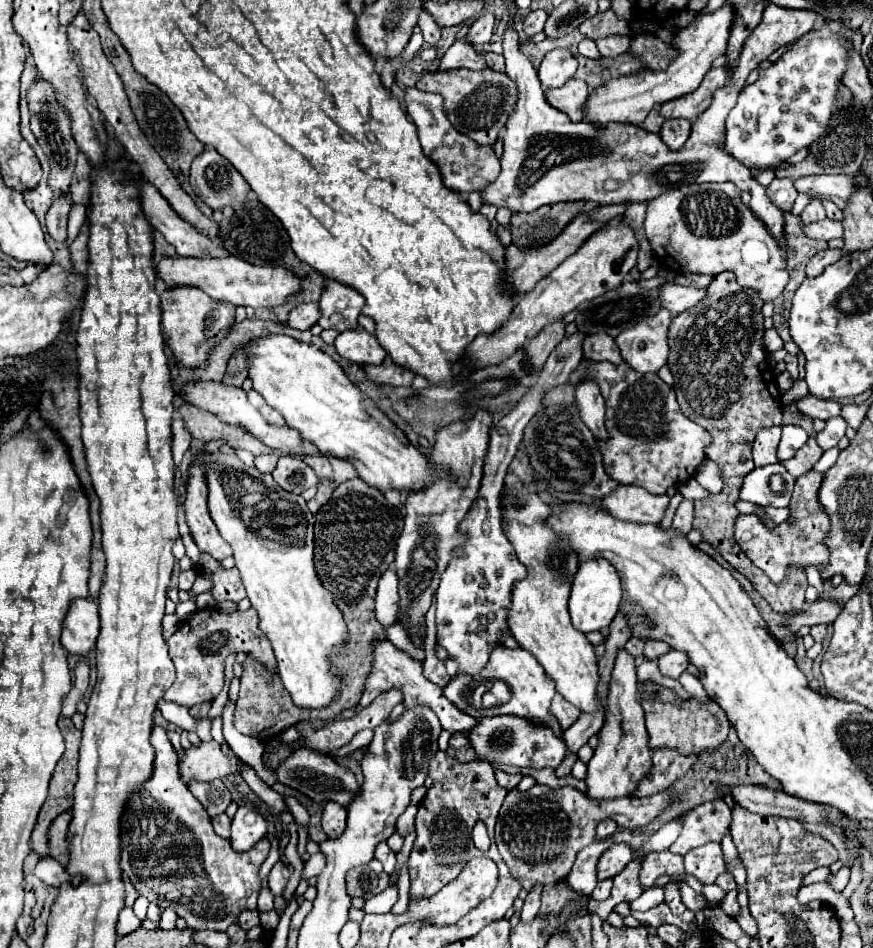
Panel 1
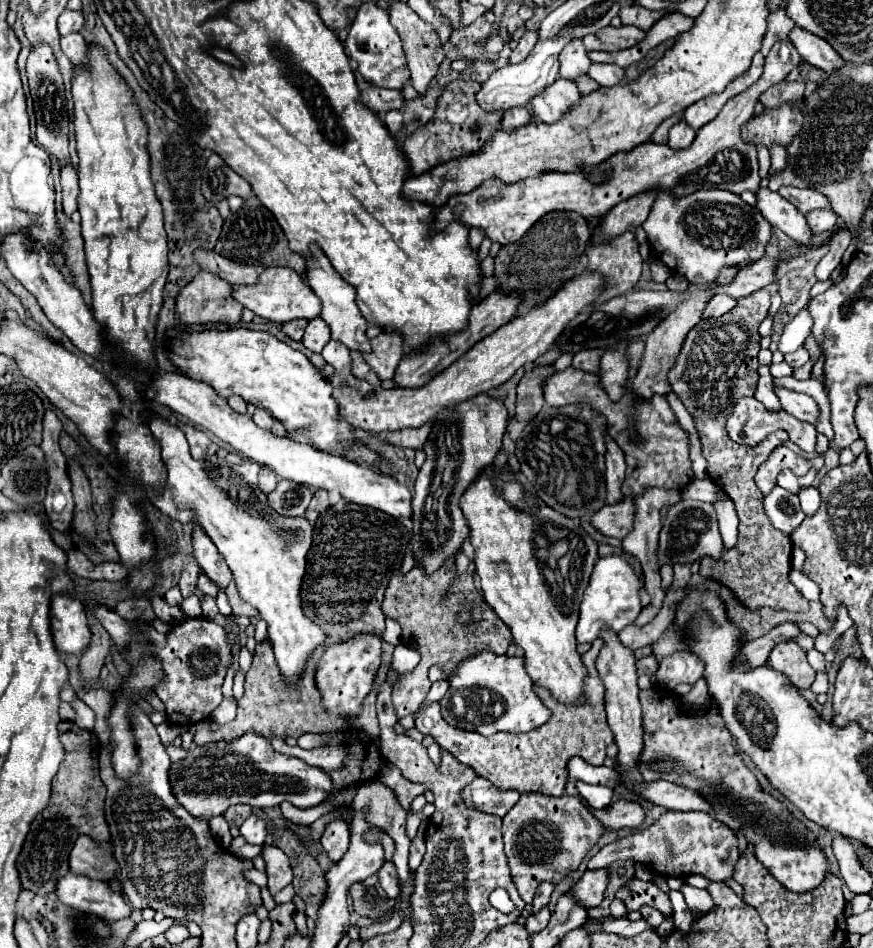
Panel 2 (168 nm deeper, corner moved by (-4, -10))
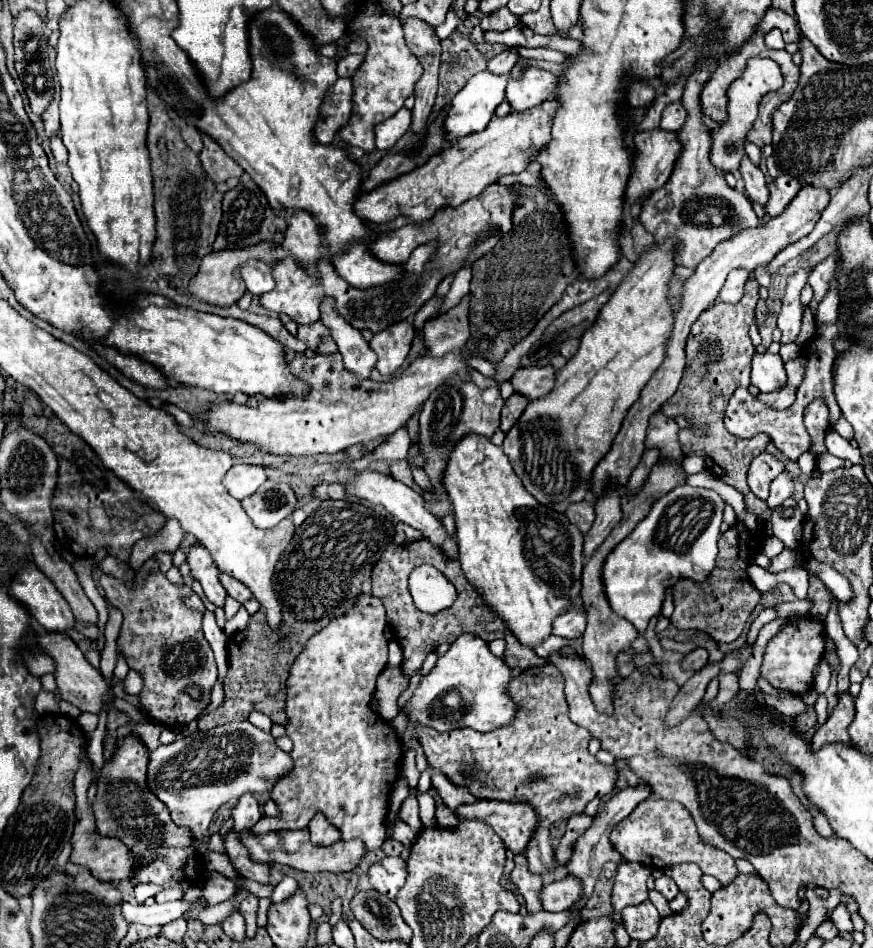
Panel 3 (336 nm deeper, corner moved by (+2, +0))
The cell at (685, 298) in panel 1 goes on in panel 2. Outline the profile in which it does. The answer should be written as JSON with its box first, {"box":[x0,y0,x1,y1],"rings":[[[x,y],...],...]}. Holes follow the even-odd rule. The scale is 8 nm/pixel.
{"box":[704,294,736,318],"rings":[[[716,294],[716,296],[708,302],[708,306],[706,306],[706,310],[704,310],[704,318],[712,318],[712,316],[718,318],[718,316],[730,312],[734,306],[736,306],[736,298],[726,296],[726,294]]]}

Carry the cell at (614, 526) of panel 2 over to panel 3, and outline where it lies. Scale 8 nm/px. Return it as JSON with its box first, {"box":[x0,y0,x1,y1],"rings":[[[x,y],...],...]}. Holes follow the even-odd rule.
{"box":[566,500,596,534],"rings":[[[584,500],[584,502],[576,502],[574,506],[570,506],[566,510],[566,516],[570,522],[574,522],[576,526],[580,526],[580,530],[586,534],[596,518],[596,512],[594,512],[594,502],[590,500]]]}

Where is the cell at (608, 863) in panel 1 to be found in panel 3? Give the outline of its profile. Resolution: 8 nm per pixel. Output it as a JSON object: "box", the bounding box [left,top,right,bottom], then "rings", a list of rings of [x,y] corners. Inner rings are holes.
{"box":[542,876,584,912],"rings":[[[566,876],[542,888],[542,906],[544,910],[550,912],[568,910],[568,906],[574,906],[582,894],[584,894],[584,886],[580,884],[580,878]]]}

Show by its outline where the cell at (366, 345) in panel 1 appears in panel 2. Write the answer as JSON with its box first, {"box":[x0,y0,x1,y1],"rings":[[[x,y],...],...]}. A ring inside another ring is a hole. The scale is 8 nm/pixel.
{"box":[362,332,404,380],"rings":[[[382,332],[372,340],[372,352],[362,356],[372,366],[372,370],[380,376],[380,380],[392,380],[404,356],[404,338],[398,332],[396,334]]]}

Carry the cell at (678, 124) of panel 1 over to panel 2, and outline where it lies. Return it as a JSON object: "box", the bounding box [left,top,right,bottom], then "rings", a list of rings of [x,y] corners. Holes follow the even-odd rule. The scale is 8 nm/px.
{"box":[668,120,696,150],"rings":[[[682,120],[682,122],[678,122],[678,124],[674,124],[674,126],[670,128],[670,134],[668,134],[668,136],[670,136],[668,146],[674,148],[674,150],[678,150],[678,148],[688,148],[688,146],[692,144],[696,132],[694,132],[694,128],[690,128],[690,126]]]}

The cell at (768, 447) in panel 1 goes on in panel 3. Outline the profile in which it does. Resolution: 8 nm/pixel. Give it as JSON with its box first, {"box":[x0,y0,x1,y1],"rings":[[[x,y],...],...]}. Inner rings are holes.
{"box":[748,452,784,500],"rings":[[[762,452],[758,458],[754,458],[754,462],[750,464],[750,470],[748,470],[748,486],[750,490],[766,500],[768,496],[768,486],[772,482],[772,478],[776,478],[776,474],[784,470],[784,462],[778,460],[776,456],[768,454],[768,452]]]}

